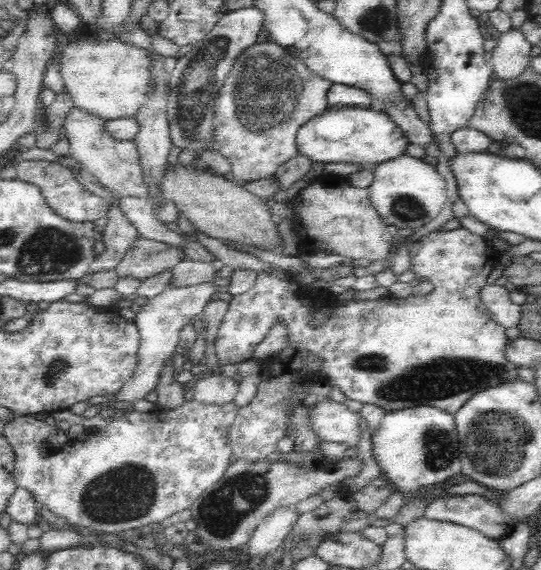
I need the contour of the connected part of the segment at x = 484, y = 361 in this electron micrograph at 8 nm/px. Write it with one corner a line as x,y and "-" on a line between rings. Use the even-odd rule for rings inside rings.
463,227
452,230
438,229
428,232
428,234
420,237
418,241
415,241
412,244
409,252
411,270
414,271
417,276
428,279
432,282
432,285
434,285
434,289
425,296
414,293
407,298
394,298
389,295
377,300
348,300
345,301
345,306
340,308
339,304
341,303
333,303
333,298
335,298
334,291
333,296
331,294
324,295
320,304
315,307
309,307
309,305
302,303
302,300
300,300
301,294
299,292
292,292
288,290
289,279
281,277
281,275
278,275
276,270
272,270
270,273
257,273
257,278
255,284
252,286
252,289
249,289
246,293
235,295
233,299
229,301
228,311
226,311
222,323
218,326
217,335
214,339
214,349
220,365
228,365
228,363
244,363
244,361
248,361
249,359
255,359
253,357
254,350
257,348
257,345
260,345
260,343
264,341
264,337
268,335
270,328
274,325
274,323
276,323
276,321
282,320
284,323
287,323
289,329
288,347
286,347
285,350
282,350
279,354
266,359
267,365
263,366
261,369
261,382
258,385
258,394
254,397
254,400
252,400
250,405
246,405
246,407
242,407
237,411
234,422
230,427
229,445
232,455
234,455
236,460
246,461
248,463
258,463
260,461
268,460
272,453
278,451
278,441
287,435
288,429
285,427
287,425
287,406
290,404
290,400
293,397
289,391
292,382
294,382
294,379
292,381
281,379
292,377
293,374
296,374
296,371
302,367
302,361
306,359
306,355
319,355
320,357
323,357
323,366
319,369
319,371
314,372
315,375
311,375
312,372
306,372
306,374
302,375
301,379
296,379
296,382
306,381
307,378
310,378
320,380
330,386
338,386
347,399
359,401
362,404
374,404
381,407
385,412
392,412
396,409
430,405
431,407
438,407
438,409
442,409
442,411
455,415
464,405
466,405
468,400
474,397
476,393
480,393
480,391
490,389
490,387
495,387
496,385
504,385
504,383
521,380
518,375
518,369
520,366
512,363
506,355
511,341
506,335
506,328
494,321
494,318
489,314
488,308
484,305
484,302
480,300
480,296
478,296
480,287
484,287
484,285
486,285
490,271
492,271
492,268
498,261
498,252
494,251
491,247
488,247
487,240
485,238
476,236
-
336,305
338,305
338,311
333,313
325,323
318,327
310,326
310,323
308,323
308,317
310,317
310,313
312,313
313,310
321,309
324,306
332,307

